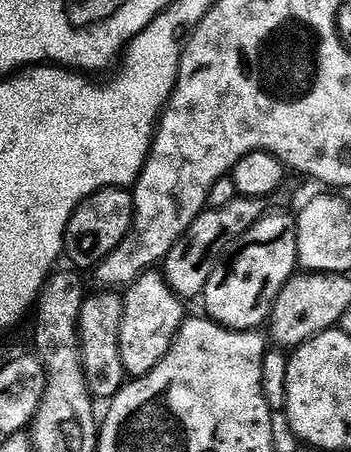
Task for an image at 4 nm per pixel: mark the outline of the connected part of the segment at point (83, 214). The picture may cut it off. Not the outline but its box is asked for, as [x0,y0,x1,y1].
[63,186,134,267]

